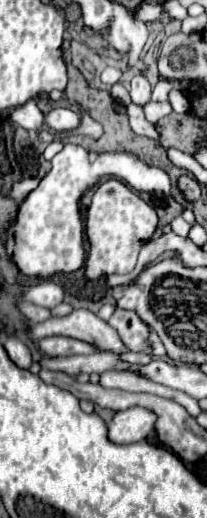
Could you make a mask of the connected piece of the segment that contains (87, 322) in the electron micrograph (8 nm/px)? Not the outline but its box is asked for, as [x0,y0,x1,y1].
[25,309,129,355]

